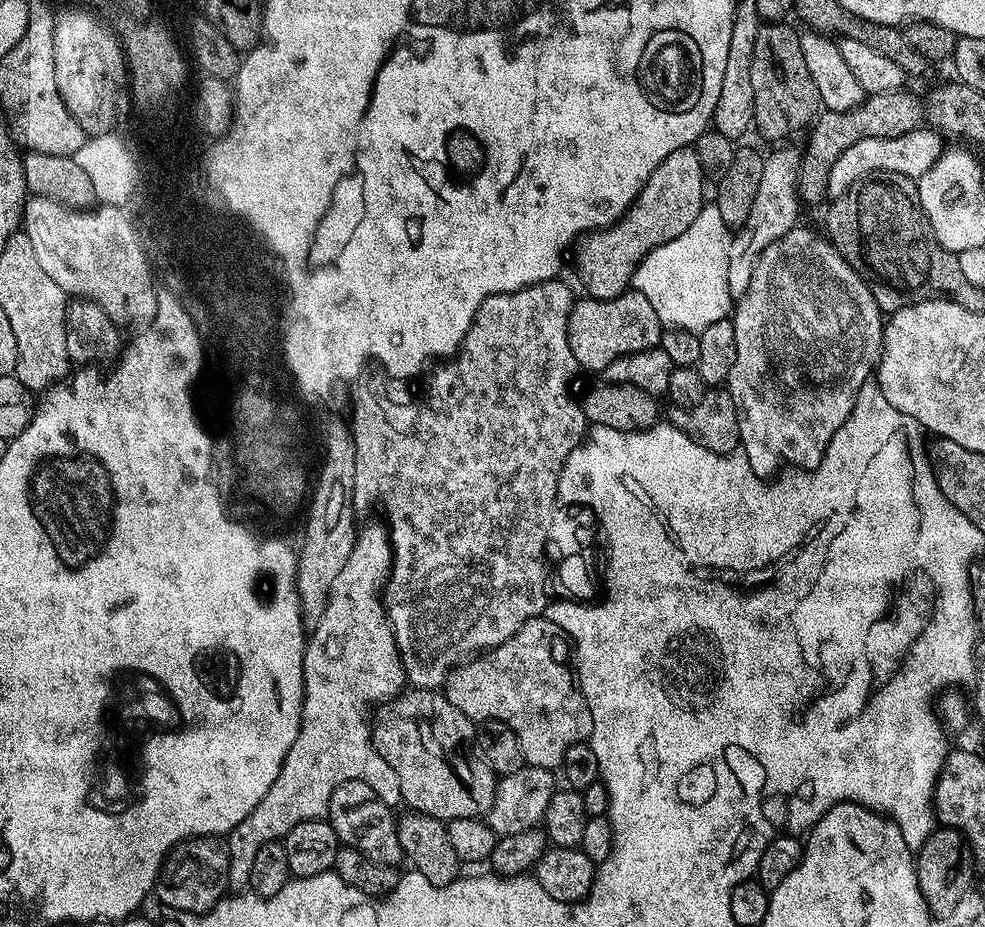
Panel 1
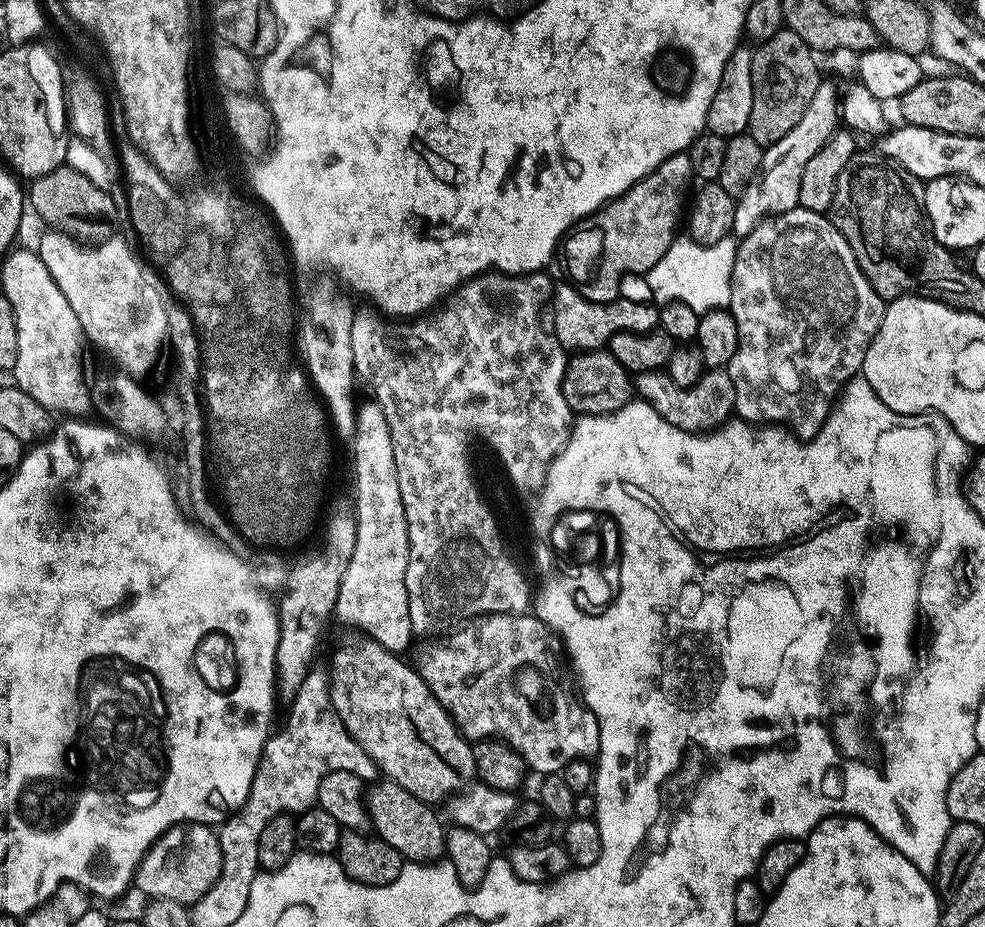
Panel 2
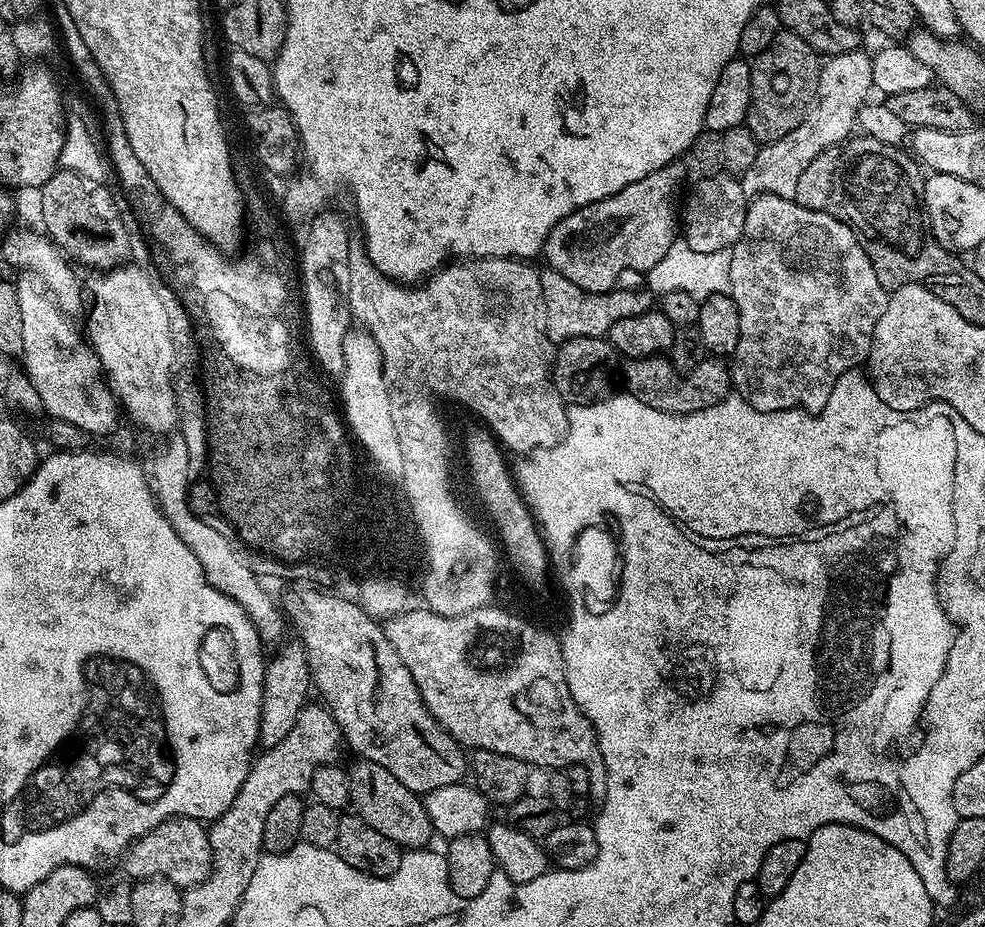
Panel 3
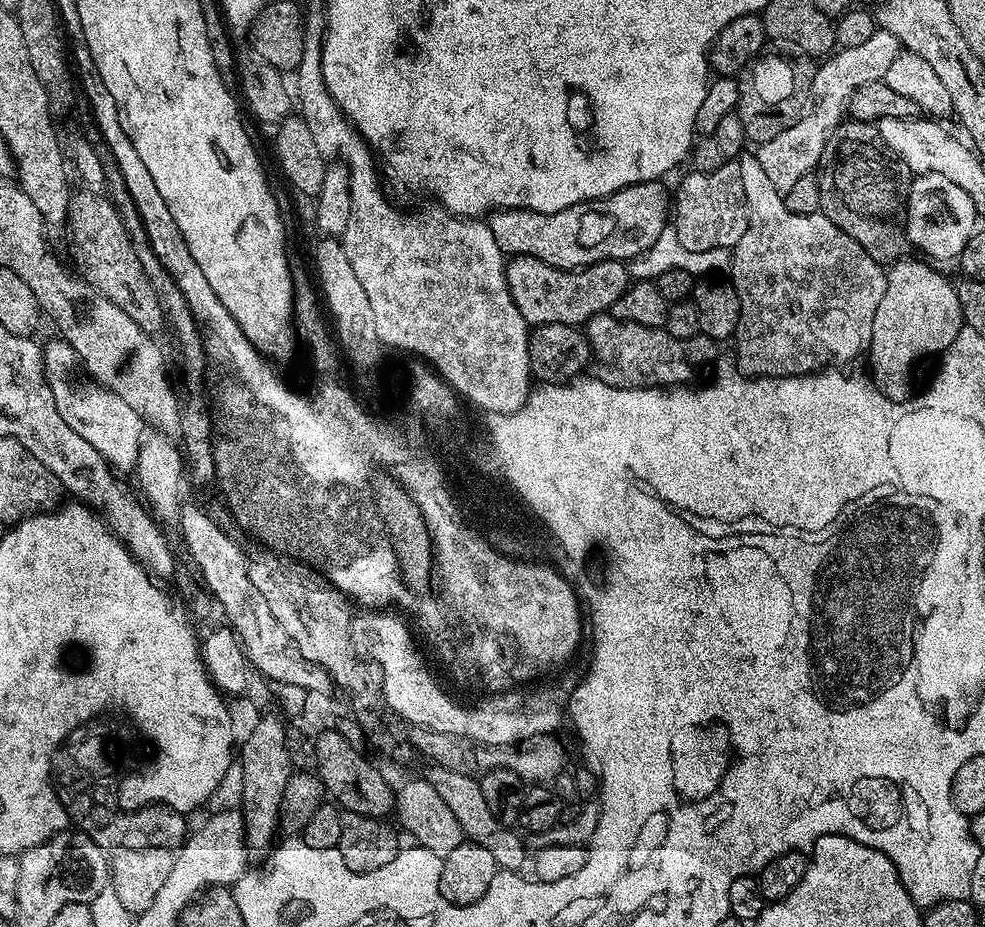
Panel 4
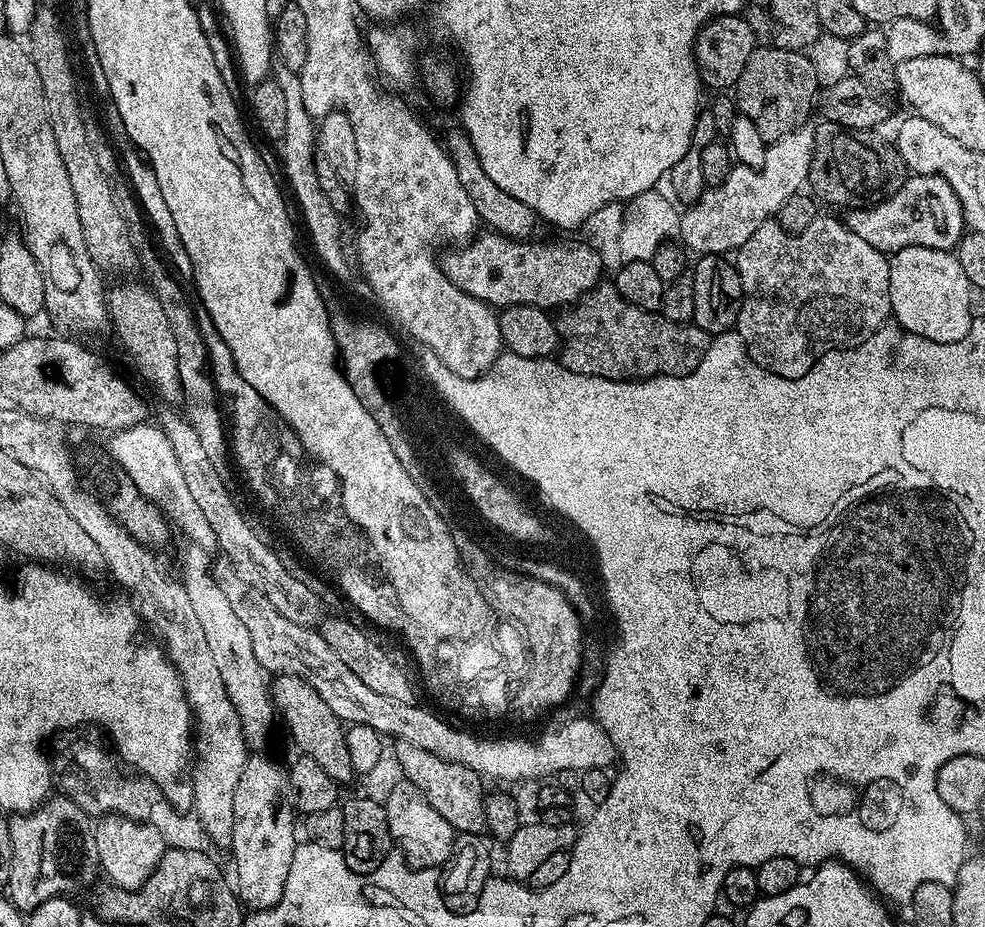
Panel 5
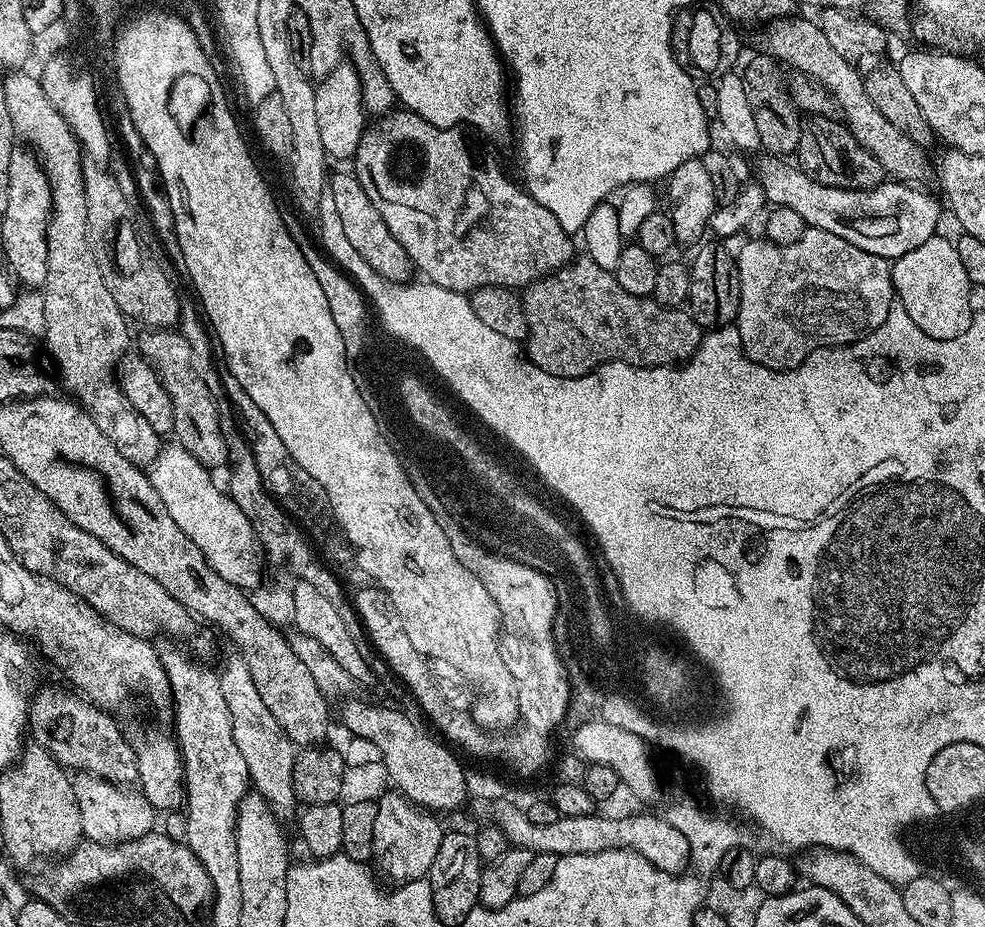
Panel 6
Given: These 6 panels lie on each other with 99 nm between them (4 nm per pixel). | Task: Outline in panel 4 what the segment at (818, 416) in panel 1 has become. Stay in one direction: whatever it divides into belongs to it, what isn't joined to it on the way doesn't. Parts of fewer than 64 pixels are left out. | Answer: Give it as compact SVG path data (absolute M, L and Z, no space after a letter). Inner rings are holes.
M744 154L739 157L742 174L742 190L745 192L745 202L748 208L748 225L742 240L730 252L730 283L736 287L740 299L740 321L736 327L734 345L736 344L735 363L741 372L749 378L781 378L783 376L811 376L812 373L831 369L833 366L844 366L847 360L855 356L863 357L872 343L874 316L878 314L878 302L882 302L882 294L886 294L888 277L885 269L854 238L847 236L834 222L830 222L820 212L807 216L794 214L794 210L786 210L786 202L782 193L775 188L774 182L759 164L756 154Z

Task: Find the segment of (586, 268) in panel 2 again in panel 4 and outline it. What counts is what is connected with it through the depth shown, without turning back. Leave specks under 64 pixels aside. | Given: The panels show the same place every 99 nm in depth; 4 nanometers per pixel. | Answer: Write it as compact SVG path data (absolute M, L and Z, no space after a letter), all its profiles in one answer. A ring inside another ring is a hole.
M647 180L600 200L559 208L557 212L502 208L491 213L486 223L490 234L494 234L494 242L508 258L533 256L563 272L583 270L607 260L632 262L647 254L662 230L669 227L670 192L662 185L660 180Z

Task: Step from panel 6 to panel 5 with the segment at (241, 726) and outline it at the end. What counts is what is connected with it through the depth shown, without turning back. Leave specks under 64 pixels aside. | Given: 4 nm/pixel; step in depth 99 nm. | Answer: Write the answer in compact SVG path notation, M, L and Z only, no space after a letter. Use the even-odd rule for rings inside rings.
M191 542L185 543L185 548L180 552L180 570L184 582L186 594L190 597L190 602L194 606L194 611L202 630L206 634L206 643L210 645L210 650L214 657L214 662L222 673L222 682L226 686L226 694L230 694L230 702L234 702L234 710L238 710L238 718L242 722L244 738L253 749L260 750L268 740L268 735L272 732L272 716L274 720L274 705L269 681L266 673L261 668L258 658L254 658L254 642L250 642L250 633L246 626L238 618L238 613L234 606L226 599L226 594L222 594L222 586L218 586L215 575L210 571L210 560L208 564L209 551L202 546Z

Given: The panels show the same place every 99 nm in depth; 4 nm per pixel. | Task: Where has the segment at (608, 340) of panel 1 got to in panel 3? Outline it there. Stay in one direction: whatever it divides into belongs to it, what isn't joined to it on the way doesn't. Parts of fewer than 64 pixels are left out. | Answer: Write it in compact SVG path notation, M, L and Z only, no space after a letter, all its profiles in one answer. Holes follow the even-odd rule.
M551 270L540 272L540 294L542 323L553 342L587 336L607 337L610 326L614 326L614 322L647 312L654 304L653 293L647 290L631 292L628 288L617 286L611 292L587 292L582 290L582 286L574 286L570 278L562 278L562 274Z

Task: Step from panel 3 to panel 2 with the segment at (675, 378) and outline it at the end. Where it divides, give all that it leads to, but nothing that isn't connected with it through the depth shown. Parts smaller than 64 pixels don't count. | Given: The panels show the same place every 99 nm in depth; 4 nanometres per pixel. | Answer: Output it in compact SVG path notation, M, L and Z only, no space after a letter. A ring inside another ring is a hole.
M708 370L704 377L693 388L674 386L667 371L641 372L635 377L635 395L648 404L666 422L678 426L678 430L686 430L697 434L708 434L719 430L733 419L736 411L736 391L734 382L729 378L727 371Z

